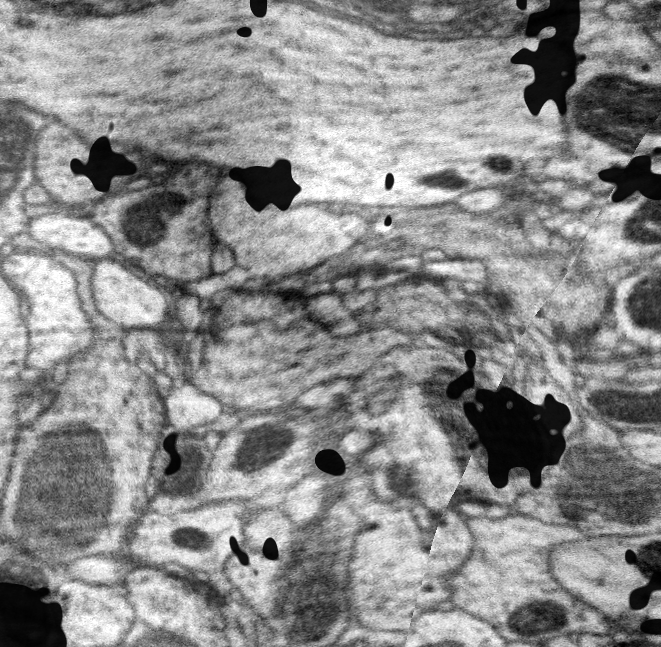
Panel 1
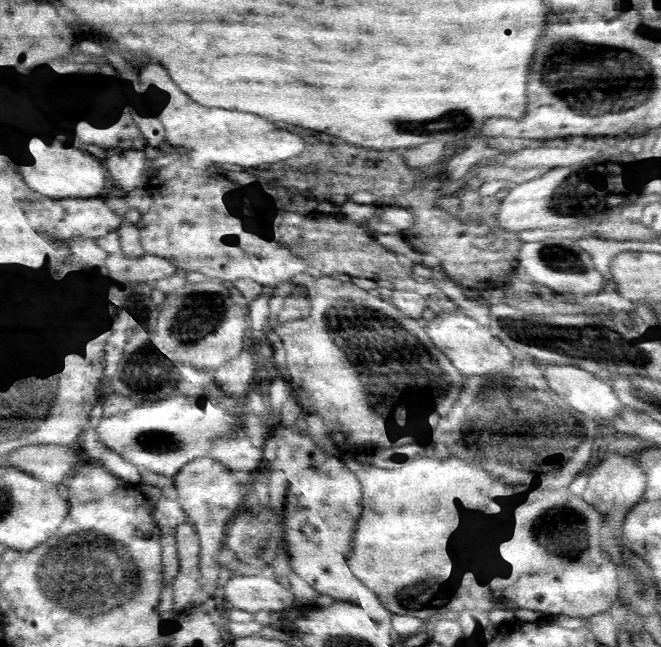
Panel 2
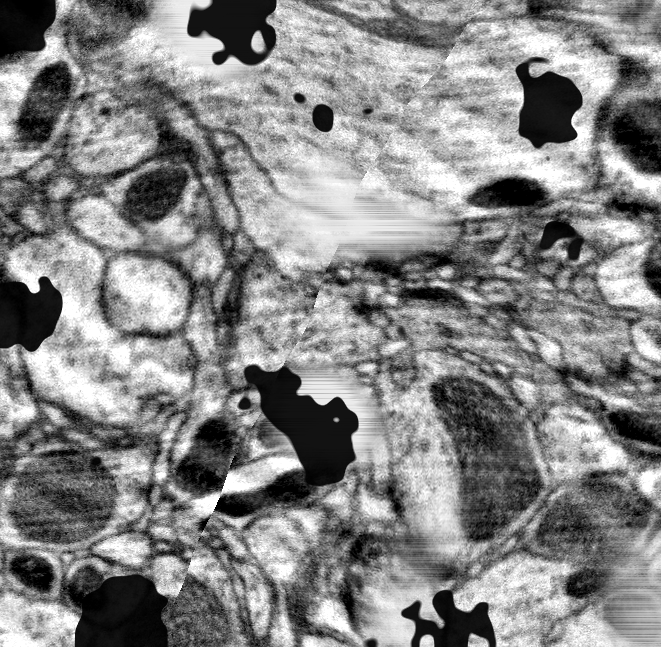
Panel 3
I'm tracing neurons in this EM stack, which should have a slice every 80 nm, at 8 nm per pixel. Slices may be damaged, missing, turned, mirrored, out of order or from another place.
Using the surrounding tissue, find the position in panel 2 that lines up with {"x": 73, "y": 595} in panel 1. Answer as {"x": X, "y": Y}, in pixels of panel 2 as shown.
{"x": 0, "y": 480}

